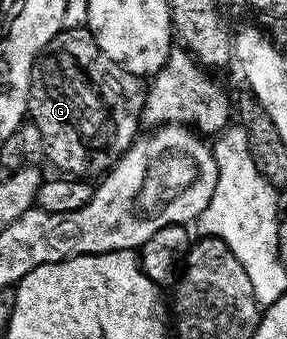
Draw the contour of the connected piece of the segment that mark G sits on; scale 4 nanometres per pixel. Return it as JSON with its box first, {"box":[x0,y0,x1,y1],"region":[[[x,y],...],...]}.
{"box":[28,26,146,176],"region":[[[85,26],[70,30],[62,28],[35,60],[29,81],[28,117],[42,132],[45,158],[58,166],[65,176],[101,176],[114,166],[121,155],[138,137],[137,126],[142,125],[141,110],[145,107],[146,91],[138,75],[127,72],[111,60],[93,39],[93,33]]]}

